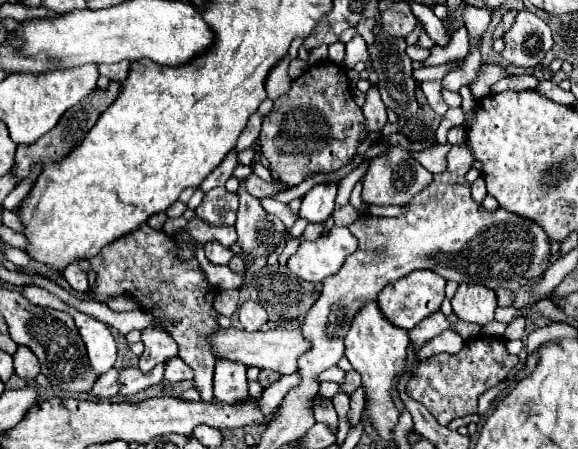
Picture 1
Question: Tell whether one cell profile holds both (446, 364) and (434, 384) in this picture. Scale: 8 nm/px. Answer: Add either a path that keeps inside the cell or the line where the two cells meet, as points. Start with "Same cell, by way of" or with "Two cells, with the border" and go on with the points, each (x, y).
Same cell, by way of (441, 377)

